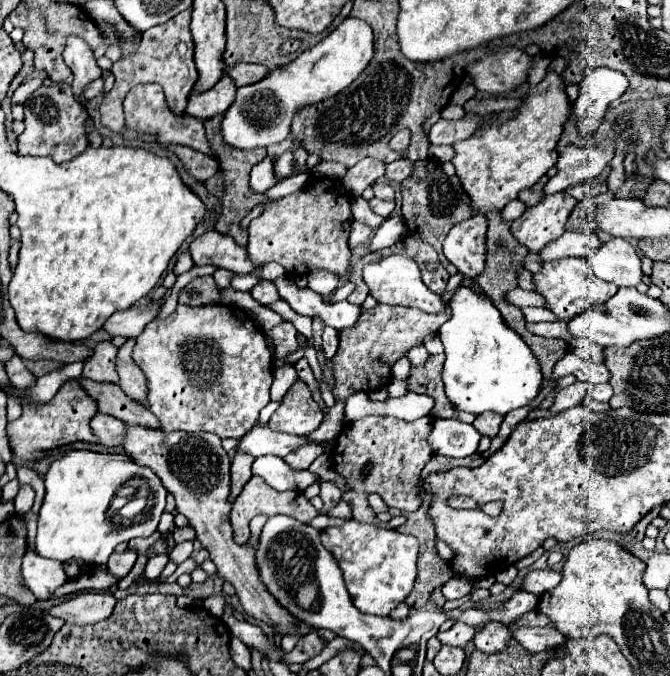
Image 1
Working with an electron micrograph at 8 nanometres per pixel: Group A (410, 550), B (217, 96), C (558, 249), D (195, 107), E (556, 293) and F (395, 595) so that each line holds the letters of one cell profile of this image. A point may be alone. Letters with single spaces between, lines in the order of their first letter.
A F
B D
C
E

